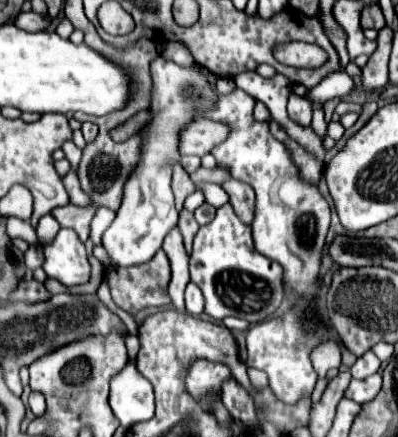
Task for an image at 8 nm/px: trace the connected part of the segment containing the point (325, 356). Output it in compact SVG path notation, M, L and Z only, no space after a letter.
M331 338L323 344L319 344L313 352L311 352L311 362L313 362L313 368L315 372L323 378L329 370L333 368L339 368L341 364L341 350L339 350L339 344Z

